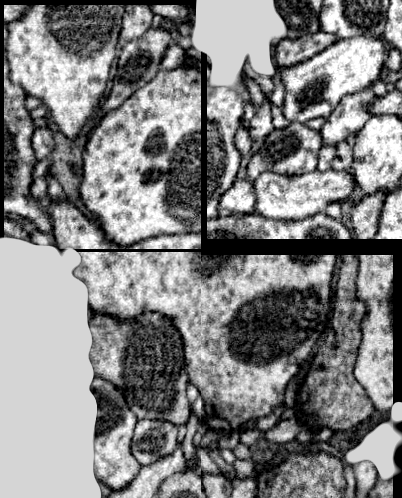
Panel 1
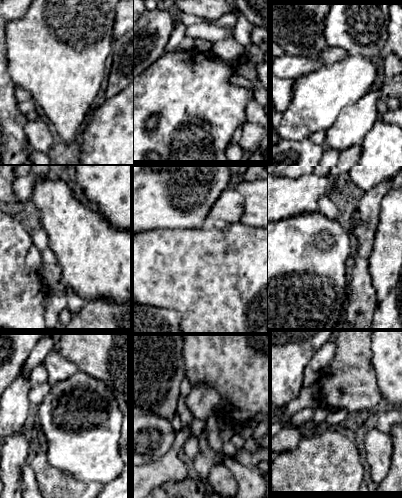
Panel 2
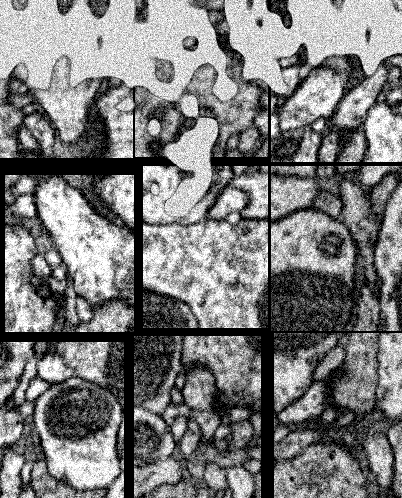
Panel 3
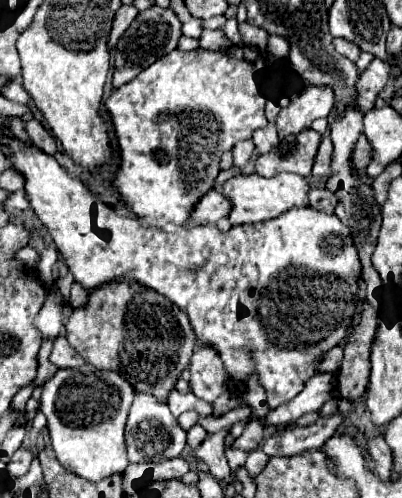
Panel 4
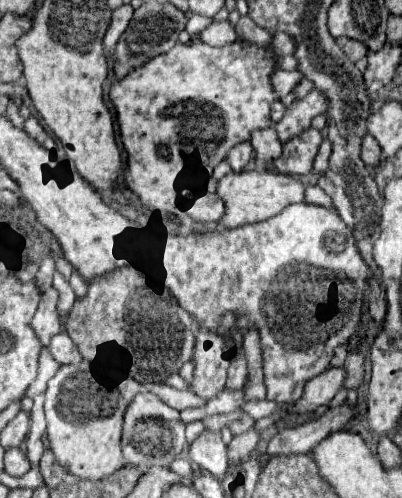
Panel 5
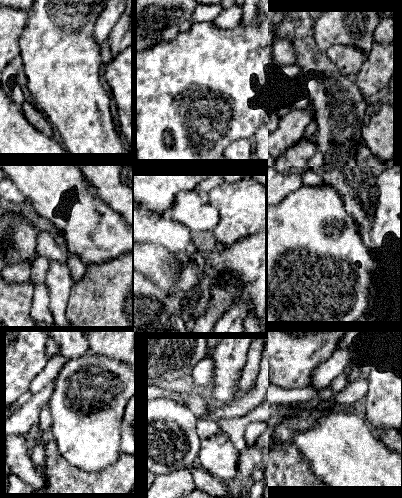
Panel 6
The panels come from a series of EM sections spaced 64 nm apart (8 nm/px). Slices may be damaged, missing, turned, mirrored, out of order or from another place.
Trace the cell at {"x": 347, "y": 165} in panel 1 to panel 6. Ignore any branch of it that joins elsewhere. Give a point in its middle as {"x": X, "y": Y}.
{"x": 367, "y": 162}

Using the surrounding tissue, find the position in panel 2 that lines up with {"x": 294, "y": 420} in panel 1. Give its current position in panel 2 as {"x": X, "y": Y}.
{"x": 308, "y": 406}

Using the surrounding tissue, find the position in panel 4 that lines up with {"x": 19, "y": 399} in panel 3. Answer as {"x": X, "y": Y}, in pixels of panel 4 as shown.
{"x": 29, "y": 389}

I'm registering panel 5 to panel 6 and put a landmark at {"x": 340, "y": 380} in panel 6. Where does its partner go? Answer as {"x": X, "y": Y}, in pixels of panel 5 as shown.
{"x": 341, "y": 392}

